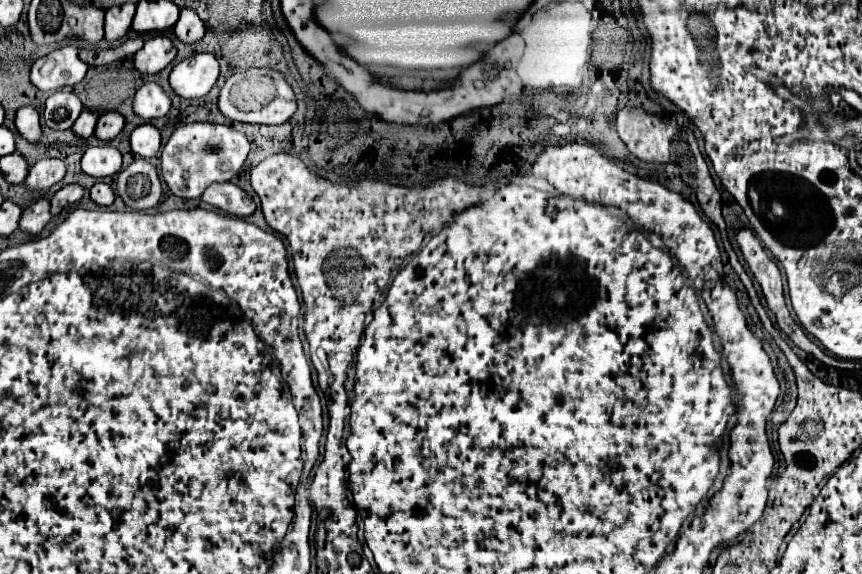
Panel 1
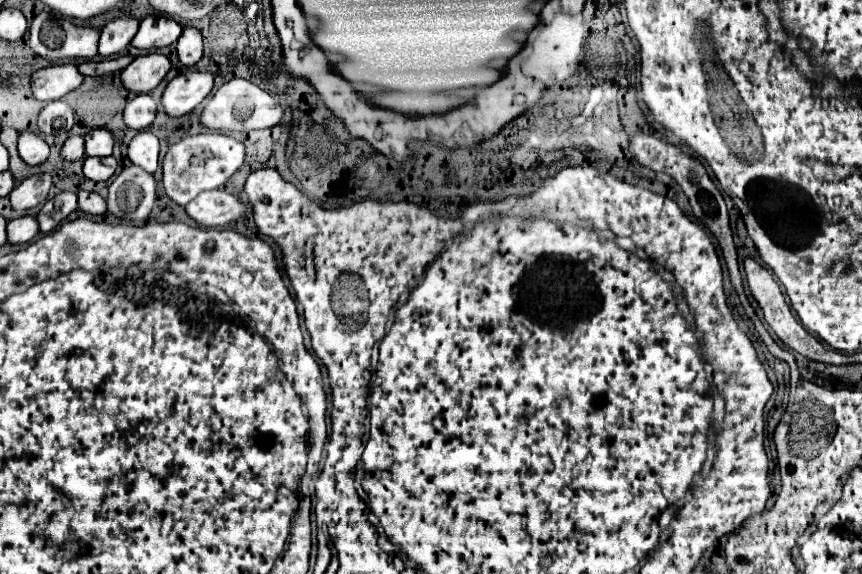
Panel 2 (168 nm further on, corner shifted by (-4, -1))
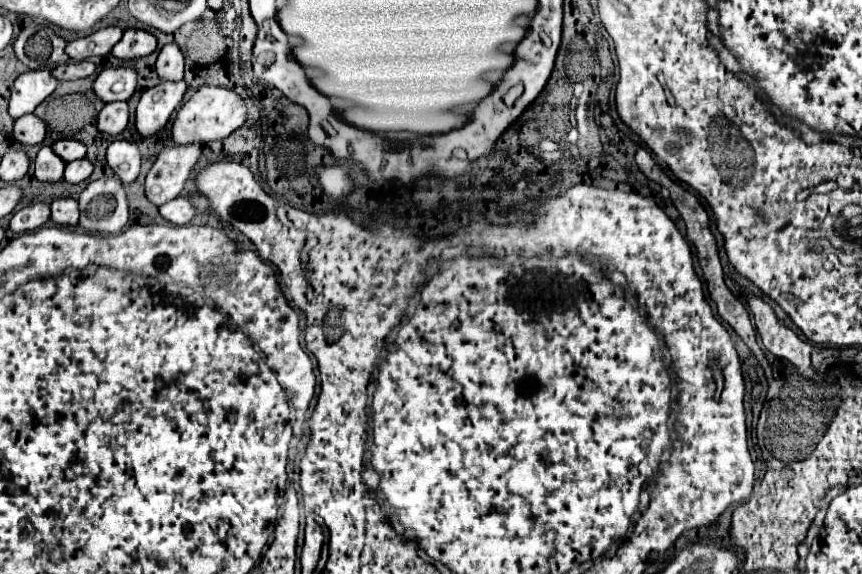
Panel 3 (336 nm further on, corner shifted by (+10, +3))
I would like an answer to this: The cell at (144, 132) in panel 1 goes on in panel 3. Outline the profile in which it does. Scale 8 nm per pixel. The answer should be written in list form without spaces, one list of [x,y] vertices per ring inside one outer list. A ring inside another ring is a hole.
[[[131,140],[111,142],[107,148],[107,164],[125,184],[133,182],[139,176],[139,166],[141,166],[141,154],[137,144]]]

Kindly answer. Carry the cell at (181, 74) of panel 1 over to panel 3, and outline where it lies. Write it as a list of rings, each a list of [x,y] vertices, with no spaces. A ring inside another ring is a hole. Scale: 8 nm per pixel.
[[[185,80],[181,82],[161,82],[153,88],[147,88],[135,110],[135,126],[141,136],[153,136],[159,132],[181,104],[187,90]]]

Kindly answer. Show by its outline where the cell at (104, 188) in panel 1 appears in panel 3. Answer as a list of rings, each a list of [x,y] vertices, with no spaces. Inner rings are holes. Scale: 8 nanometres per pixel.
[[[61,196],[51,202],[51,220],[61,226],[75,226],[79,222],[79,202],[71,196]]]

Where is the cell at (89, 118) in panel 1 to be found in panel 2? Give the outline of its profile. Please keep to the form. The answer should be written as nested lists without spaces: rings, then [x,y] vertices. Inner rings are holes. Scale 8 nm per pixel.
[[[69,136],[61,146],[61,158],[65,162],[79,162],[85,158],[83,154],[83,136]]]

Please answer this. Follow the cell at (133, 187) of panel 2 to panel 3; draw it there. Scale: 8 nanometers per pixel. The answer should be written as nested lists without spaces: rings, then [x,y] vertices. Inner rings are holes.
[[[117,176],[89,182],[79,196],[79,210],[79,226],[83,230],[109,234],[121,232],[129,220],[125,182],[121,182]]]

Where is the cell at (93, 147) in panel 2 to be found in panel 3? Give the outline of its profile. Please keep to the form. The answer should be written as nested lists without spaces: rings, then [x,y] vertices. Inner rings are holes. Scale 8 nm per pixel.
[[[61,138],[53,144],[53,150],[65,160],[65,162],[71,162],[71,160],[81,160],[87,156],[87,146],[79,140],[69,140],[69,138]]]

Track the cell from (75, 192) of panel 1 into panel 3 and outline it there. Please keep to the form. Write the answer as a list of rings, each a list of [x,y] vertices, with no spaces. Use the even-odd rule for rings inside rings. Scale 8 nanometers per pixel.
[[[39,202],[39,204],[31,204],[31,206],[25,206],[19,212],[15,212],[9,228],[11,228],[11,232],[21,234],[21,232],[37,230],[43,224],[47,224],[49,220],[51,220],[51,206],[45,202]]]

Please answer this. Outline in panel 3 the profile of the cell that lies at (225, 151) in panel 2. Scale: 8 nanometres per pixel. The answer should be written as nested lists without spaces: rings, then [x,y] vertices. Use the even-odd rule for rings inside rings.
[[[201,144],[163,148],[145,178],[147,198],[161,206],[179,196],[203,154]]]

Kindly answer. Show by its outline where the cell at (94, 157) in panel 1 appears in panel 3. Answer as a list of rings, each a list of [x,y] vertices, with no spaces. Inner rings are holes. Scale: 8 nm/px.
[[[81,158],[81,160],[73,160],[65,166],[65,180],[71,182],[71,184],[77,184],[77,182],[83,182],[91,176],[93,172],[93,164],[87,160],[87,158]]]

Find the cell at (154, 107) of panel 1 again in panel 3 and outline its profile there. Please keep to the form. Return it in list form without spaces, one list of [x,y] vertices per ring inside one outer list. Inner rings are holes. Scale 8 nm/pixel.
[[[109,102],[97,116],[97,128],[105,134],[117,136],[125,130],[129,122],[129,106],[127,102]]]

